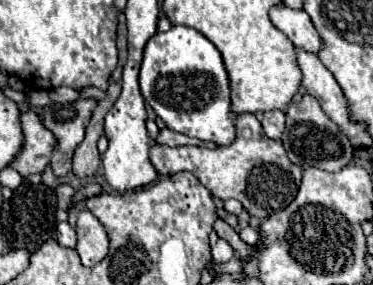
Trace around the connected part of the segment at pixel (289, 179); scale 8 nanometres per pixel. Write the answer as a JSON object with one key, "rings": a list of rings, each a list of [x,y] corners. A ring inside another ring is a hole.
{"rings":[[[242,114],[236,120],[236,140],[230,146],[218,146],[216,150],[210,150],[198,146],[170,148],[154,144],[150,156],[158,174],[170,176],[188,170],[212,192],[212,196],[220,200],[236,198],[256,218],[268,218],[284,210],[294,200],[302,178],[300,166],[288,160],[280,142],[264,136],[262,124],[254,114]]]}

